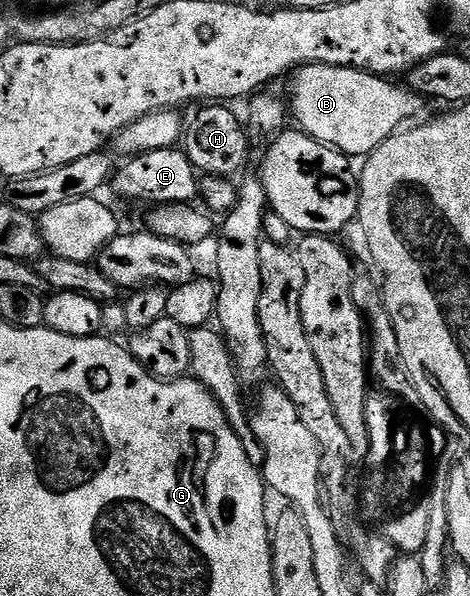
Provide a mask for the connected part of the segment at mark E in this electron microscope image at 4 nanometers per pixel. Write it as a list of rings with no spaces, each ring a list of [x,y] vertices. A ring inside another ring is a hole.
[[[179,146],[141,151],[125,163],[128,164],[122,168],[119,166],[110,180],[110,187],[124,199],[133,199],[136,203],[150,203],[149,205],[192,205],[201,194],[201,176],[186,151]]]

